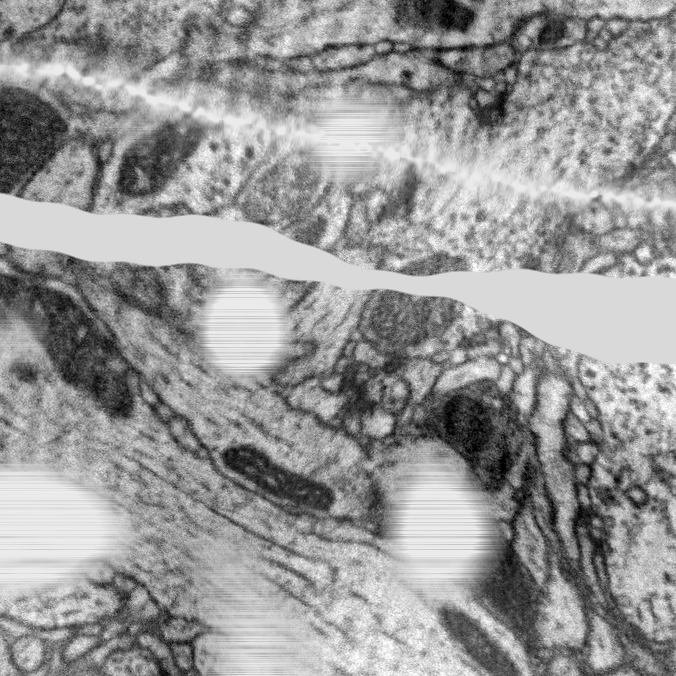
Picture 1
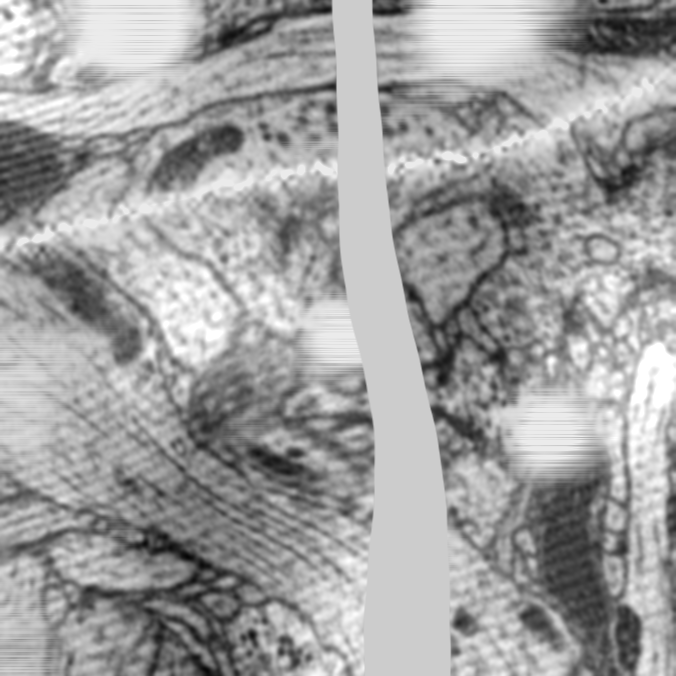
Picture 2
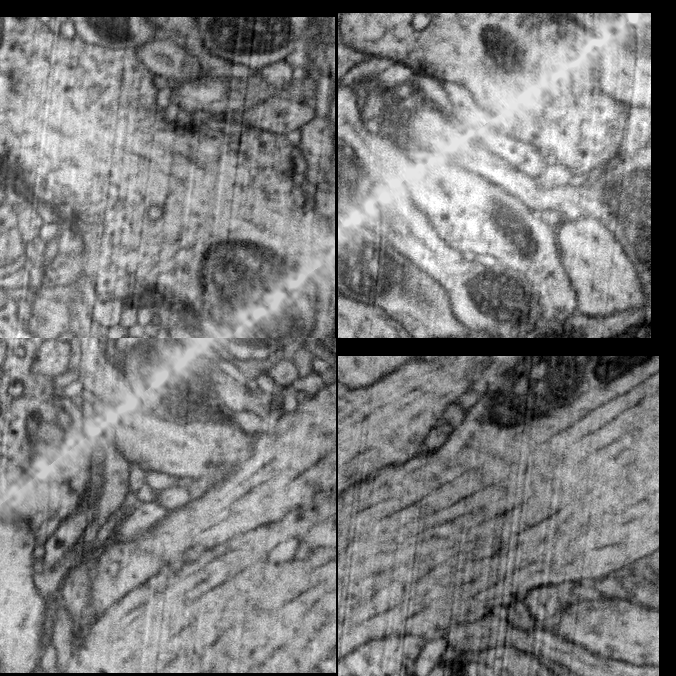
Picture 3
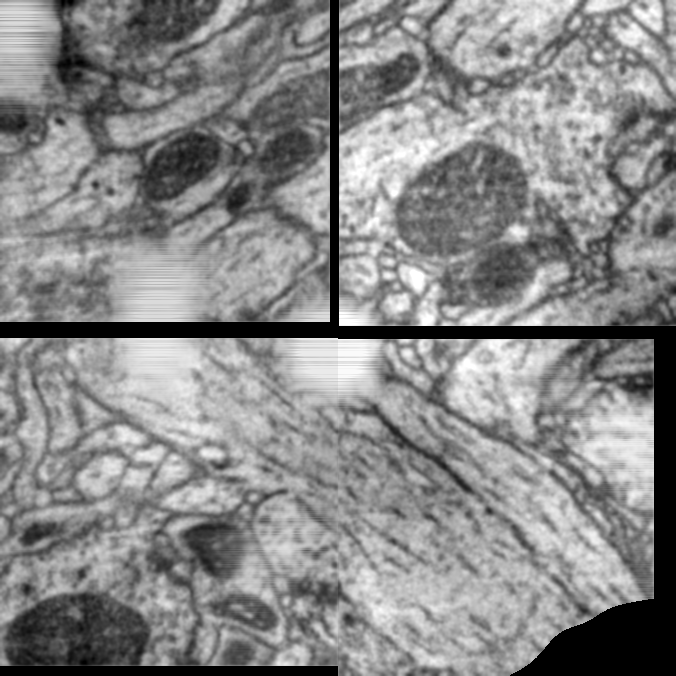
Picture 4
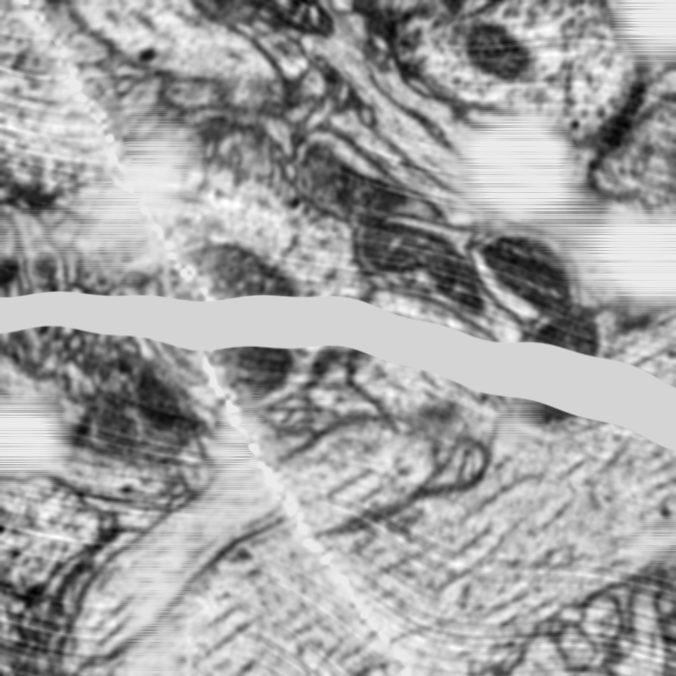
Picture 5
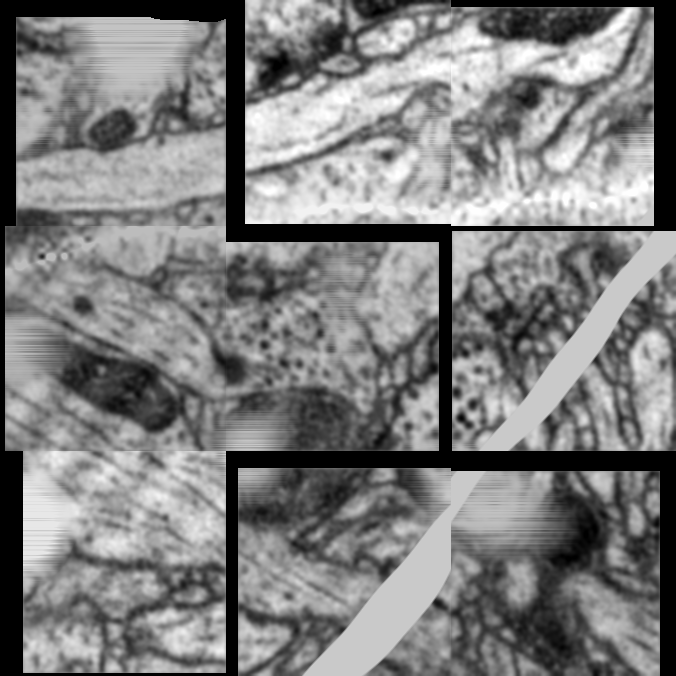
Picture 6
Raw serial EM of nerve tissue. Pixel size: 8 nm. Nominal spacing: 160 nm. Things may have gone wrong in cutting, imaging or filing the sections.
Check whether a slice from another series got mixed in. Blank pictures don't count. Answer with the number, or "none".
none

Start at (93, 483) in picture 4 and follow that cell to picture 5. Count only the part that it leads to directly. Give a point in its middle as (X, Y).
(600, 621)

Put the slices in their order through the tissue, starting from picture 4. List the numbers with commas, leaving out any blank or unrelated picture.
4, 5, 3, 1, 2, 6

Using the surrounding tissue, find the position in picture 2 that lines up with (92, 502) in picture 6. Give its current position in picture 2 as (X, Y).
(59, 437)

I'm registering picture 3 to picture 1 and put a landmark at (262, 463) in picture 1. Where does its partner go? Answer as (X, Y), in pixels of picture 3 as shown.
(376, 447)

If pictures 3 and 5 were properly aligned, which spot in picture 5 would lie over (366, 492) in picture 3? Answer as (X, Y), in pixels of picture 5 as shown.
(402, 515)

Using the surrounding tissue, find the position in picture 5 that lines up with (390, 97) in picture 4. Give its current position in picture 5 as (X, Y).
(323, 208)

